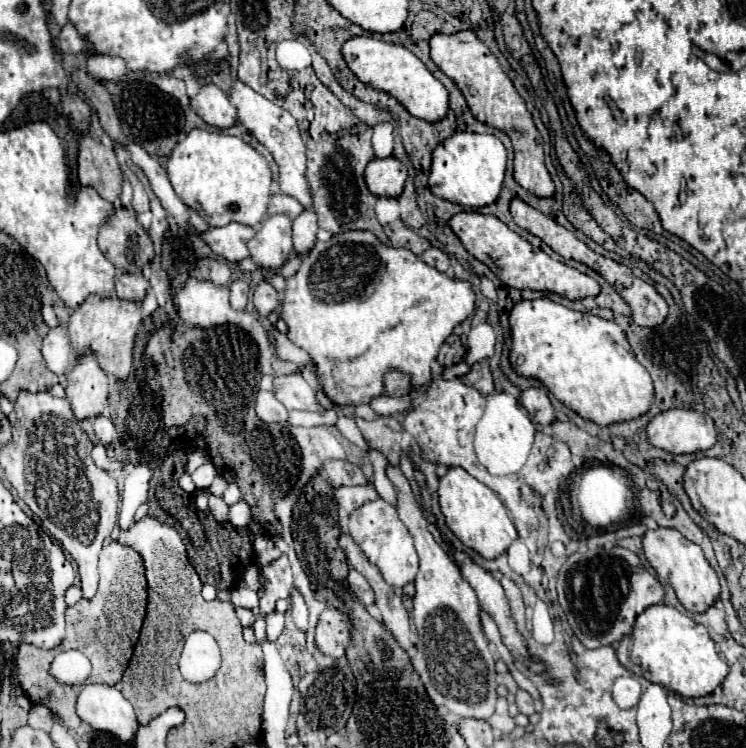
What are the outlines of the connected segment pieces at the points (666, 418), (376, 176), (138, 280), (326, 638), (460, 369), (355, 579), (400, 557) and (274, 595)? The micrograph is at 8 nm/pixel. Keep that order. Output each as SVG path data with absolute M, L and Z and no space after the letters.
M666 410L648 426L648 440L672 454L694 454L712 448L718 440L714 420L698 410Z
M374 158L364 170L368 190L376 196L398 198L404 192L404 184L408 180L408 168L398 158Z
M120 274L116 278L116 294L118 298L132 298L136 302L144 300L146 290L148 290L148 280L144 276L136 276L136 274Z
M326 608L320 614L318 626L316 626L316 646L334 658L344 656L346 648L352 642L352 634L350 634L350 620L344 612L340 612L338 608Z
M460 362L460 364L456 364L456 366L450 366L450 368L446 368L444 370L444 378L460 378L460 376L464 376L464 374L468 374L470 372L470 364L466 364L466 362Z
M350 570L350 574L348 574L348 584L350 584L350 590L358 596L358 600L360 600L364 606L368 606L368 604L374 602L374 592L372 592L370 584L366 582L366 578L364 578L360 572Z
M380 496L376 500L366 502L358 510L354 510L348 518L348 532L358 542L358 546L364 550L368 560L376 564L384 576L384 580L392 586L404 586L416 578L418 572L418 556L414 550L414 538L408 532L408 528L400 522L396 508L382 500Z
M286 562L286 566L276 566L274 572L272 572L272 566L270 568L264 566L260 570L262 570L262 578L264 578L264 596L260 598L260 612L268 614L274 610L274 604L278 598L286 598L290 594L292 570L290 570L290 562Z

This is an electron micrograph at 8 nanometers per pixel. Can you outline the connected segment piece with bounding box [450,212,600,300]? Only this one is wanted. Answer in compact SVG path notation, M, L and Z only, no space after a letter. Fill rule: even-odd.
M460 212L452 218L450 226L454 234L462 240L464 248L480 262L484 262L506 286L520 288L520 290L522 288L548 290L568 300L582 300L582 298L600 294L600 284L594 278L578 272L576 268L566 266L564 262L550 258L540 248L534 248L522 236L512 232L504 222L500 222L496 216L484 216L478 212Z

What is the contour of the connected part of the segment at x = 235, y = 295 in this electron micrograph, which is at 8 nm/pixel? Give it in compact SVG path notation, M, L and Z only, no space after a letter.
M234 280L230 284L230 290L232 290L232 296L230 296L232 306L238 308L238 310L242 310L246 306L246 302L248 302L248 292L250 292L248 284L244 280Z

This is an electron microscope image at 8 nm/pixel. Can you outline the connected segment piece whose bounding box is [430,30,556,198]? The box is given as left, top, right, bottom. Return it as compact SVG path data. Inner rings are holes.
M472 30L456 32L452 36L434 34L430 40L430 58L460 88L460 92L464 94L468 108L472 110L476 120L480 120L488 126L500 128L510 136L510 140L514 144L514 180L522 188L526 188L528 192L532 192L540 198L554 196L556 186L544 164L542 136L540 136L538 128L534 126L534 120L526 108L524 98L516 92L512 80L502 72L500 62L488 50L488 46L484 42L480 42Z

